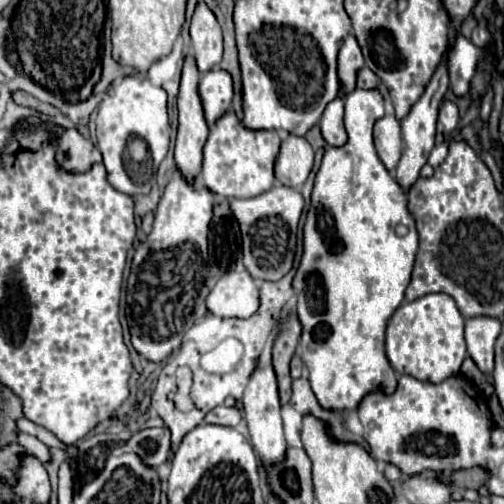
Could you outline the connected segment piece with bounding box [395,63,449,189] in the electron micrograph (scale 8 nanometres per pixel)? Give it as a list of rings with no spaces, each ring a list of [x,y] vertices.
[[[441,63],[441,67],[435,71],[431,83],[427,85],[425,93],[421,95],[421,99],[411,107],[411,111],[401,119],[401,133],[403,133],[403,141],[405,141],[405,151],[401,155],[401,161],[397,165],[397,183],[401,183],[403,189],[409,189],[415,179],[419,177],[421,167],[427,163],[427,157],[435,145],[435,121],[437,121],[437,111],[439,105],[443,101],[443,95],[449,87],[449,77],[445,71],[445,63]]]

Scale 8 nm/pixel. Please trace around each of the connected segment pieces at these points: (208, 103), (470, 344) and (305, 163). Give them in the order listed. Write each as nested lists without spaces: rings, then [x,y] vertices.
[[[211,69],[199,79],[199,95],[203,101],[207,123],[213,125],[231,107],[233,79],[225,69]]]
[[[481,315],[465,319],[467,353],[485,375],[493,371],[493,347],[499,333],[501,333],[501,323],[493,317]]]
[[[289,135],[281,141],[279,153],[275,157],[273,173],[281,185],[299,189],[313,169],[313,147],[305,137]]]

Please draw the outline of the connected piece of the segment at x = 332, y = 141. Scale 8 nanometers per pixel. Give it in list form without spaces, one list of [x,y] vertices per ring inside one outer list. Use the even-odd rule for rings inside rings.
[[[341,97],[333,99],[325,107],[319,127],[321,127],[321,133],[329,145],[341,147],[345,143],[347,135],[345,135],[345,127],[343,127],[343,99]]]

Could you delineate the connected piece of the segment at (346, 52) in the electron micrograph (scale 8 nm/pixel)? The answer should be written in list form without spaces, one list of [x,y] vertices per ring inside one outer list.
[[[347,35],[339,49],[339,59],[337,59],[337,77],[345,93],[351,93],[355,89],[357,73],[361,71],[363,65],[365,63],[363,63],[361,49],[357,47],[357,41],[353,39],[353,35]]]

